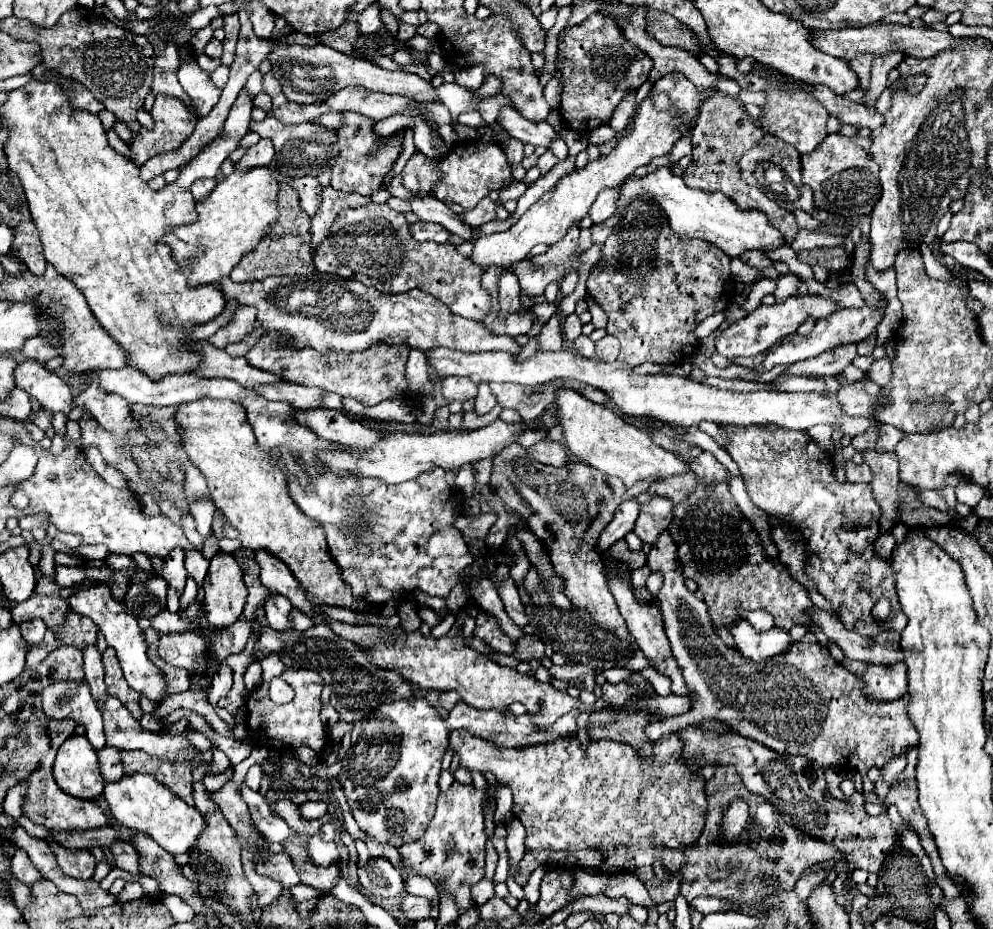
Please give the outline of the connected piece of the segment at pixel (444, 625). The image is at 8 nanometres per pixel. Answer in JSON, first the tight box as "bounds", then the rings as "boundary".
{"bounds":[431,615,455,638],"boundary":[[[448,615],[439,624],[432,628],[431,635],[434,636],[434,638],[440,638],[446,635],[453,626],[454,621],[455,617],[453,615]]]}

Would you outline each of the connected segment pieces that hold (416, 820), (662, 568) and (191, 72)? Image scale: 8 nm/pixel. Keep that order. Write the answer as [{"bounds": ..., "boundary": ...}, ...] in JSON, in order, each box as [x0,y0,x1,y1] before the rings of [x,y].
[{"bounds":[338,696,446,848],"boundary":[[[412,696],[408,700],[392,704],[382,704],[378,710],[370,712],[366,718],[356,722],[352,730],[352,746],[346,750],[342,758],[342,770],[338,774],[338,780],[342,784],[342,790],[350,804],[350,812],[358,826],[368,836],[374,836],[378,842],[386,842],[396,848],[418,840],[426,832],[430,818],[434,816],[434,806],[440,794],[438,778],[446,748],[446,722],[442,720],[442,714],[420,696]]]},{"bounds":[646,530,918,776],"boundary":[[[664,530],[658,536],[658,542],[648,552],[646,562],[652,568],[652,572],[662,572],[664,576],[664,584],[658,592],[660,610],[664,616],[664,630],[672,644],[674,658],[678,660],[684,672],[686,686],[692,694],[692,710],[678,718],[682,728],[704,718],[716,718],[728,722],[740,736],[752,738],[778,754],[806,756],[818,762],[820,766],[850,764],[852,768],[858,768],[862,776],[866,776],[870,768],[882,768],[894,756],[918,744],[918,732],[914,730],[906,714],[910,696],[904,694],[902,698],[892,702],[878,702],[862,696],[862,682],[854,674],[850,674],[840,662],[836,662],[826,646],[820,646],[814,632],[806,632],[802,640],[794,642],[788,654],[778,654],[778,658],[768,658],[766,662],[748,660],[746,656],[738,654],[738,650],[732,650],[726,644],[722,644],[720,636],[712,628],[706,604],[684,586],[682,570],[678,570],[676,546],[668,530]]]},{"bounds":[178,58,222,116],"boundary":[[[190,58],[190,62],[182,62],[180,64],[178,80],[184,86],[184,90],[192,96],[194,108],[198,110],[200,116],[206,116],[214,108],[218,98],[220,98],[222,90],[216,88],[212,78],[210,78],[210,74],[204,72],[196,64],[196,58]]]}]

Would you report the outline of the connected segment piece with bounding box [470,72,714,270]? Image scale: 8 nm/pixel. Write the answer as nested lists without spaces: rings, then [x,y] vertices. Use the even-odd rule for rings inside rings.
[[[672,72],[672,74],[664,76],[664,78],[660,78],[656,82],[656,86],[652,88],[652,92],[648,94],[648,98],[642,102],[642,106],[640,106],[640,110],[638,110],[638,114],[634,118],[634,128],[630,128],[630,132],[624,138],[620,138],[620,142],[616,144],[612,154],[608,154],[606,158],[598,158],[598,160],[590,162],[588,166],[578,168],[572,174],[558,180],[556,186],[552,190],[548,190],[536,204],[532,204],[530,210],[524,212],[522,218],[512,228],[508,228],[506,232],[478,238],[474,242],[474,252],[470,254],[470,260],[476,262],[482,270],[488,270],[490,266],[510,268],[516,262],[522,262],[536,244],[552,246],[552,244],[560,242],[566,236],[568,228],[576,220],[582,220],[582,218],[588,216],[588,210],[590,210],[590,206],[596,200],[600,190],[620,186],[624,182],[624,178],[628,178],[638,166],[646,166],[650,160],[670,154],[674,142],[680,138],[678,126],[690,126],[694,122],[696,114],[698,114],[698,108],[700,108],[702,100],[706,96],[710,96],[712,92],[714,92],[714,88],[708,88],[708,90],[696,88],[680,72]],[[660,92],[670,96],[672,104],[678,110],[676,114],[654,110],[652,98],[656,94],[660,94]]]

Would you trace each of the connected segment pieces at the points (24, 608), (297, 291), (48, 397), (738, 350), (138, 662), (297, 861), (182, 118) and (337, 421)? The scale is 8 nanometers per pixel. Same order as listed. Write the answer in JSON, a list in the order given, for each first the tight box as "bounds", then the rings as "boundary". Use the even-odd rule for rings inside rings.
[{"bounds":[10,578,68,630],"boundary":[[[40,578],[34,588],[34,594],[26,602],[14,604],[10,608],[12,620],[16,624],[22,624],[32,618],[42,618],[48,628],[62,630],[68,606],[66,600],[60,598],[58,590],[60,586],[52,578]]]},{"bounds":[220,272,522,354],"boundary":[[[312,272],[306,276],[268,276],[258,282],[236,284],[230,278],[220,282],[226,298],[234,298],[238,304],[256,306],[258,322],[268,330],[288,332],[296,338],[296,346],[310,346],[322,354],[330,350],[356,352],[366,350],[378,340],[390,344],[408,342],[412,348],[444,346],[460,352],[492,352],[504,350],[520,354],[522,346],[510,336],[492,336],[482,322],[456,316],[422,290],[408,290],[402,294],[384,294],[354,280],[338,278],[338,274]],[[304,306],[320,306],[320,320],[304,314]]]},{"bounds":[16,360,74,414],"boundary":[[[24,360],[16,366],[16,384],[34,396],[46,410],[70,414],[74,408],[74,396],[68,384],[36,360]]]},{"bounds":[716,294,840,358],"boundary":[[[806,294],[806,296],[792,296],[788,298],[786,302],[776,302],[772,306],[758,306],[752,314],[748,314],[746,318],[730,324],[724,332],[718,334],[716,338],[716,352],[726,356],[726,358],[738,358],[738,356],[756,356],[756,354],[762,354],[766,352],[768,348],[772,348],[778,340],[782,340],[784,336],[796,332],[796,328],[812,318],[812,320],[822,320],[822,318],[828,318],[830,314],[838,312],[840,306],[834,304],[830,298],[824,298],[824,296],[814,296],[814,294]]]},{"bounds":[68,584,166,702],"boundary":[[[94,584],[86,590],[76,590],[74,594],[70,594],[68,602],[70,602],[70,608],[76,614],[92,618],[96,622],[96,626],[104,632],[104,636],[108,640],[108,646],[112,646],[118,654],[120,666],[124,670],[124,678],[130,684],[130,688],[144,694],[146,698],[150,698],[154,702],[162,702],[164,696],[166,696],[164,678],[162,678],[160,670],[146,656],[146,642],[142,638],[142,630],[140,630],[136,618],[130,612],[126,612],[124,604],[118,604],[118,602],[112,600],[110,588],[106,584]]]},{"bounds":[282,842,342,894],"boundary":[[[282,842],[286,854],[292,858],[296,872],[300,876],[300,882],[306,886],[312,886],[314,890],[322,892],[322,894],[330,894],[330,890],[340,882],[342,874],[340,874],[340,866],[338,862],[334,862],[334,866],[314,866],[314,862],[310,862],[310,854],[306,854],[306,846],[302,846],[302,842]]]},{"bounds":[128,94,196,166],"boundary":[[[166,94],[156,96],[156,102],[152,106],[152,118],[154,118],[154,128],[152,130],[140,128],[138,132],[132,132],[132,140],[128,142],[128,148],[132,152],[132,160],[136,166],[142,166],[146,160],[150,160],[158,154],[178,150],[182,146],[182,142],[188,140],[188,136],[194,132],[194,126],[196,126],[194,116],[188,112],[184,102],[170,96],[170,94],[168,96]]]},{"bounds":[294,410,380,448],"boundary":[[[304,410],[296,412],[294,420],[306,428],[310,428],[320,438],[344,444],[344,446],[362,446],[370,448],[380,440],[380,432],[362,426],[356,420],[346,418],[346,414],[338,410]]]}]

